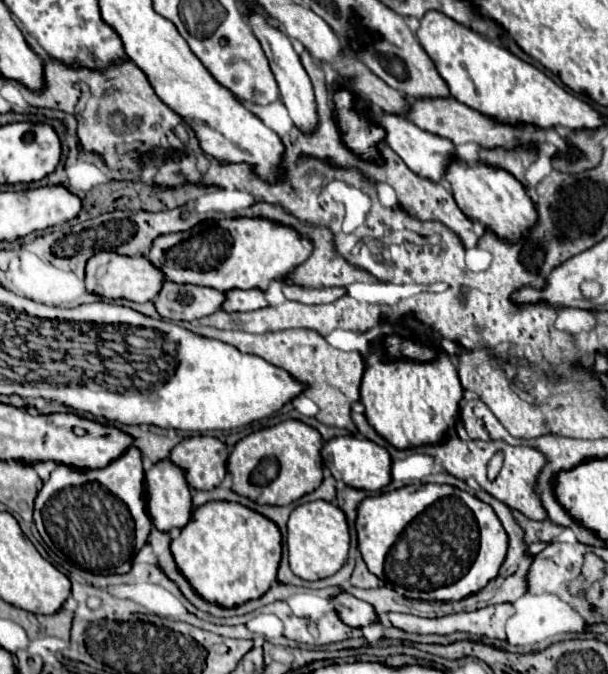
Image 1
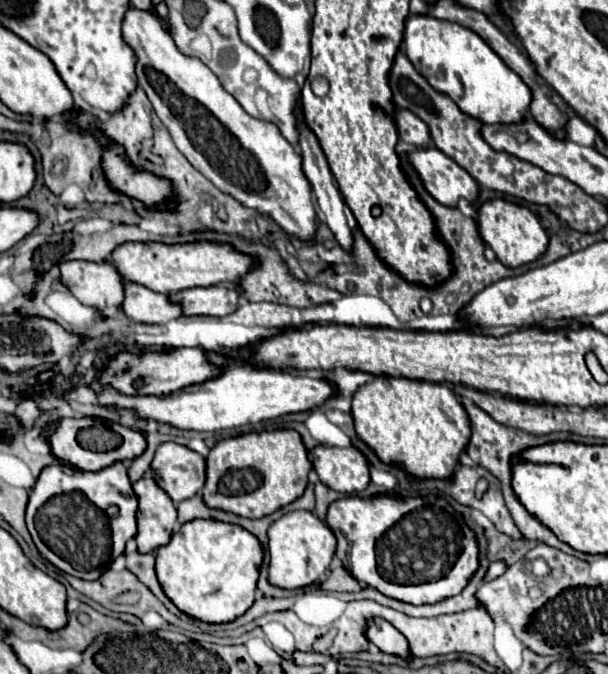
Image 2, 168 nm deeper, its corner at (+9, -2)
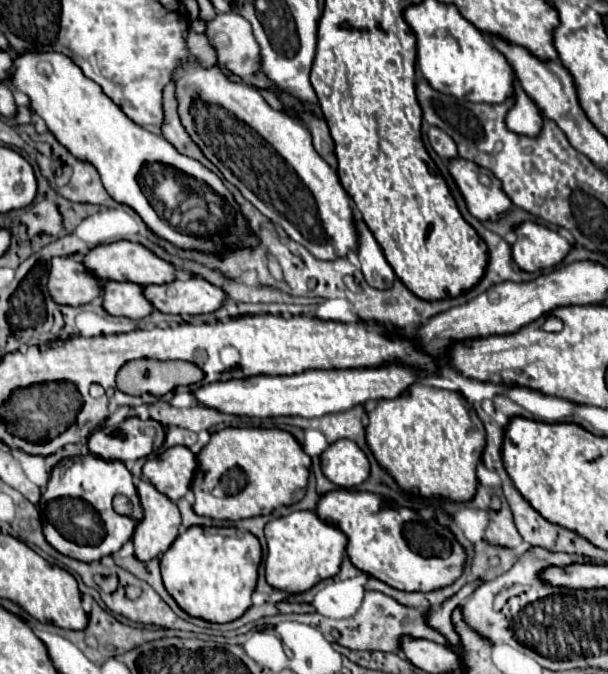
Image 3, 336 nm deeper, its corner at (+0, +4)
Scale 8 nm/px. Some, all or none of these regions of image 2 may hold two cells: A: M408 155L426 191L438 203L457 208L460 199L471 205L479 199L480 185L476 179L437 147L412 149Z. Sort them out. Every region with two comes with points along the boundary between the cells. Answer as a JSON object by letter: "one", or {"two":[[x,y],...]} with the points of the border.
{"A":"one"}

